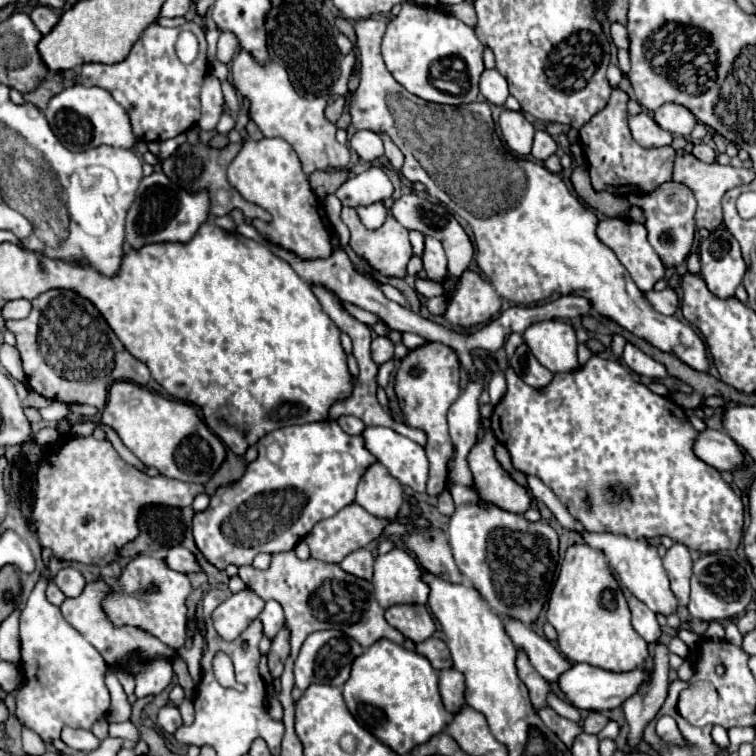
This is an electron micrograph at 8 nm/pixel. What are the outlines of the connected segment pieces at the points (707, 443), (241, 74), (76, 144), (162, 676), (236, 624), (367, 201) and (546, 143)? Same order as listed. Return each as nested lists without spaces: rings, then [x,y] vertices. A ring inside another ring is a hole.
[[[710,428],[702,430],[696,436],[694,454],[716,470],[732,470],[736,466],[744,466],[744,456],[740,454],[736,442],[726,432]]]
[[[238,52],[234,56],[230,80],[234,88],[250,102],[250,120],[262,130],[264,136],[284,138],[298,154],[302,170],[306,174],[312,174],[314,170],[342,170],[348,166],[350,150],[348,146],[336,142],[336,124],[324,118],[324,108],[330,96],[318,96],[312,100],[302,98],[294,90],[286,68],[278,64],[268,64],[266,68],[262,68],[254,64],[252,56],[248,56],[246,52]]]
[[[76,84],[62,90],[48,102],[46,118],[56,138],[70,152],[84,152],[90,148],[98,148],[102,144],[132,150],[134,144],[138,142],[138,138],[132,132],[128,112],[104,88],[88,88],[88,86]]]
[[[154,660],[142,666],[142,670],[136,674],[136,698],[156,696],[162,690],[166,690],[174,680],[172,664],[166,660]]]
[[[244,588],[242,592],[232,594],[212,612],[214,630],[226,642],[238,640],[240,634],[250,626],[252,620],[260,616],[262,610],[264,610],[264,600],[260,596],[254,596],[252,590]]]
[[[372,166],[354,178],[348,178],[334,194],[342,206],[370,206],[392,196],[392,182],[380,166]]]
[[[536,132],[534,144],[532,144],[532,158],[538,162],[544,162],[556,152],[556,142],[548,132]]]

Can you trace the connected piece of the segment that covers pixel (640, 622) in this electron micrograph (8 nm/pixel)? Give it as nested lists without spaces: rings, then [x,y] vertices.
[[[622,588],[626,598],[628,598],[628,604],[630,604],[630,610],[632,610],[632,626],[634,630],[648,642],[648,644],[656,644],[658,638],[660,638],[660,626],[656,622],[656,614],[650,612],[646,608],[646,604],[642,604],[638,598],[634,598],[626,588]]]

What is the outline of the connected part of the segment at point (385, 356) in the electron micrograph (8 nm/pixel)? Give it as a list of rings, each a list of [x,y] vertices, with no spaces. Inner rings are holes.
[[[376,336],[372,340],[372,360],[380,366],[394,356],[394,344],[386,336]]]

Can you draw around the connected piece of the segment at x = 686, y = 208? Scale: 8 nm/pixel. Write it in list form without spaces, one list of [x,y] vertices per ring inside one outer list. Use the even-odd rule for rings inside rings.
[[[666,182],[660,188],[656,188],[654,192],[648,194],[632,194],[630,196],[630,204],[640,206],[644,216],[646,216],[646,230],[648,230],[648,242],[652,244],[652,248],[656,250],[656,254],[660,256],[660,260],[664,262],[666,268],[674,268],[680,266],[694,244],[694,212],[696,212],[696,200],[694,194],[690,192],[688,186],[678,184],[678,182]]]

